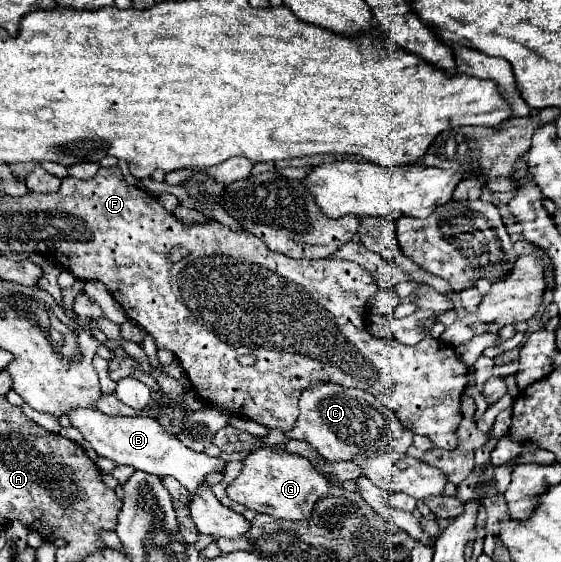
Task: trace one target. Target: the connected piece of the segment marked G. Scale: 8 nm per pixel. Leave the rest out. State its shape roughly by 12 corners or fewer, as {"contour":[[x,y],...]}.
{"contour":[[260,448],[242,460],[230,500],[308,520],[328,480],[304,456]]}

